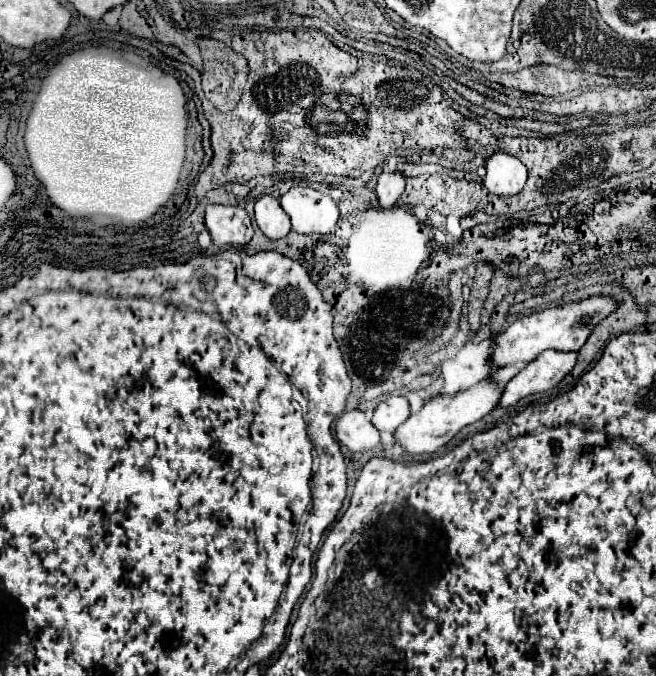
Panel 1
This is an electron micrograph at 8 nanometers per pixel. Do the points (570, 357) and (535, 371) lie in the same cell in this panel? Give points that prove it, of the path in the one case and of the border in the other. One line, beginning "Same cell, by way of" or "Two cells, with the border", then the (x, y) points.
Same cell, by way of (552, 365)

